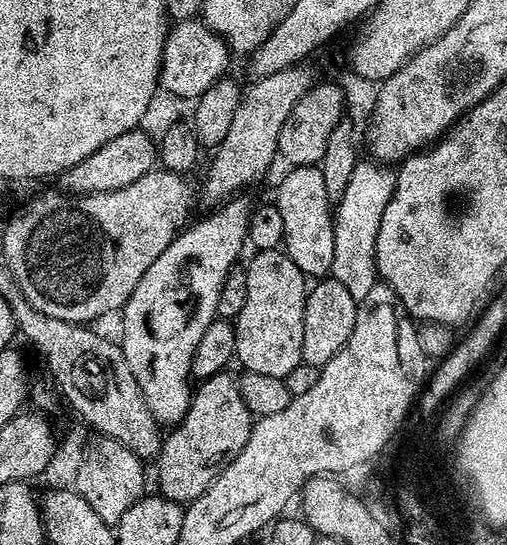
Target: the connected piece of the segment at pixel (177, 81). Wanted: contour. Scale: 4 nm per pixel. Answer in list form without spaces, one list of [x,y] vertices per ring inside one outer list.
[[[199,18],[175,22],[167,32],[158,85],[162,93],[164,90],[175,98],[198,100],[211,85],[228,73],[227,57],[226,42],[214,30],[210,30],[206,22]]]

